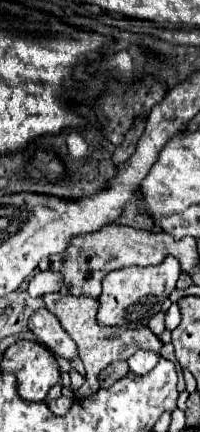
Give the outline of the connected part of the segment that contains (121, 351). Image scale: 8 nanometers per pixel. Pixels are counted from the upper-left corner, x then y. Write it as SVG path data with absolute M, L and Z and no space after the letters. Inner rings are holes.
M49 293L43 297L47 309L61 321L63 329L71 335L71 339L77 343L77 351L79 357L85 365L85 383L81 385L81 389L77 391L77 397L85 397L85 395L93 395L93 391L99 389L99 373L113 361L117 359L129 359L137 349L145 349L145 351L155 351L159 353L161 349L161 341L147 329L147 327L139 327L139 329L125 329L125 327L101 327L95 319L99 308L98 299L93 297L73 297L73 295L61 295L61 293Z

